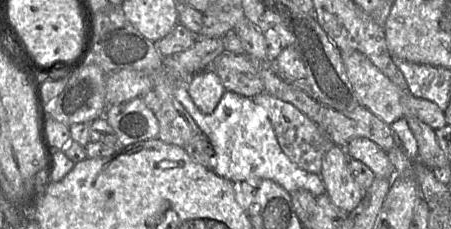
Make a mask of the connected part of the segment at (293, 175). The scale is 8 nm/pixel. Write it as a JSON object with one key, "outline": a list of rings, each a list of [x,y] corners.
{"outline":[[[177,84],[174,95],[208,137],[215,152],[213,170],[217,175],[236,185],[248,180],[270,179],[289,193],[299,189],[307,190],[315,197],[326,193],[320,175],[299,168],[282,151],[266,109],[252,98],[225,91],[215,110],[211,114],[204,114],[193,102],[186,84]]]}

